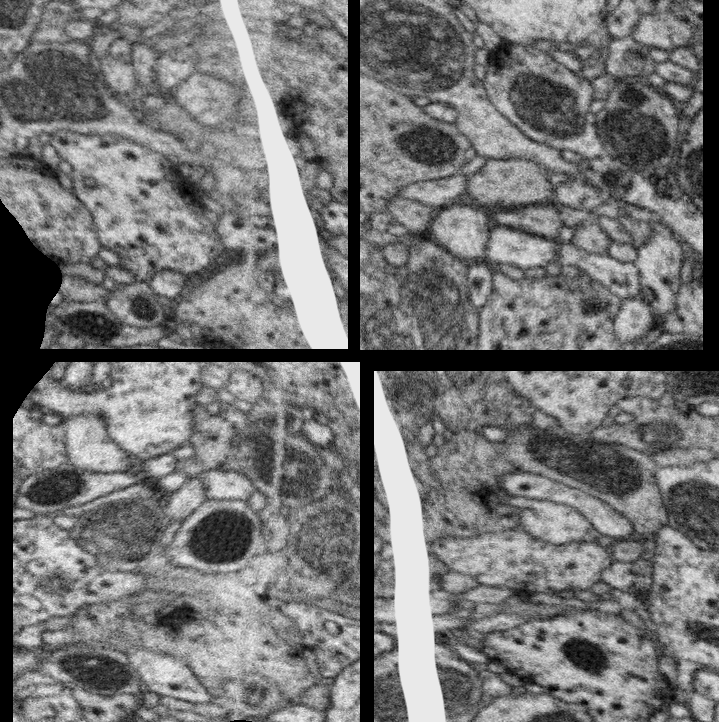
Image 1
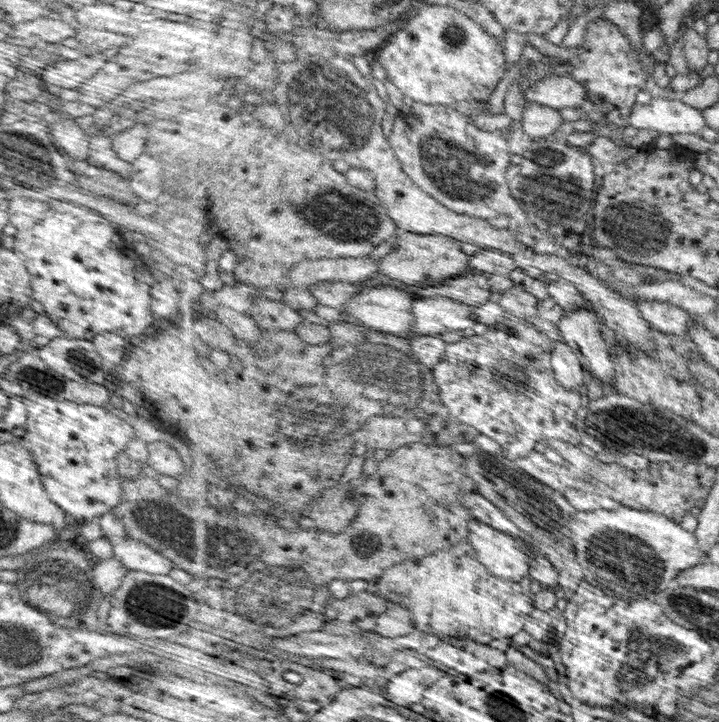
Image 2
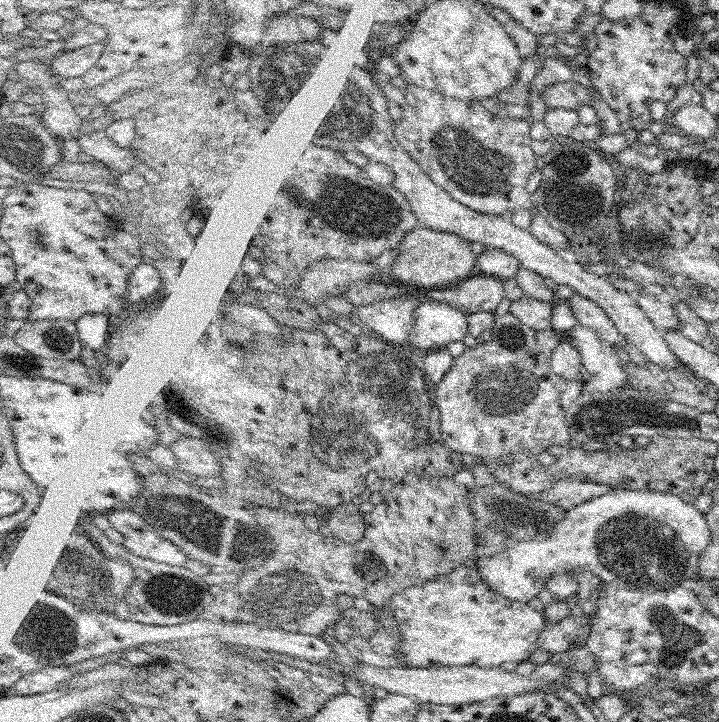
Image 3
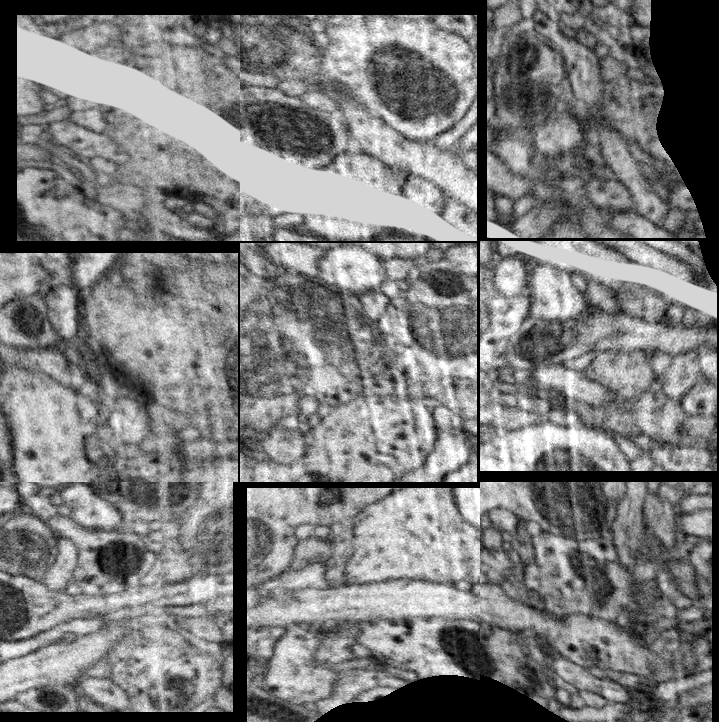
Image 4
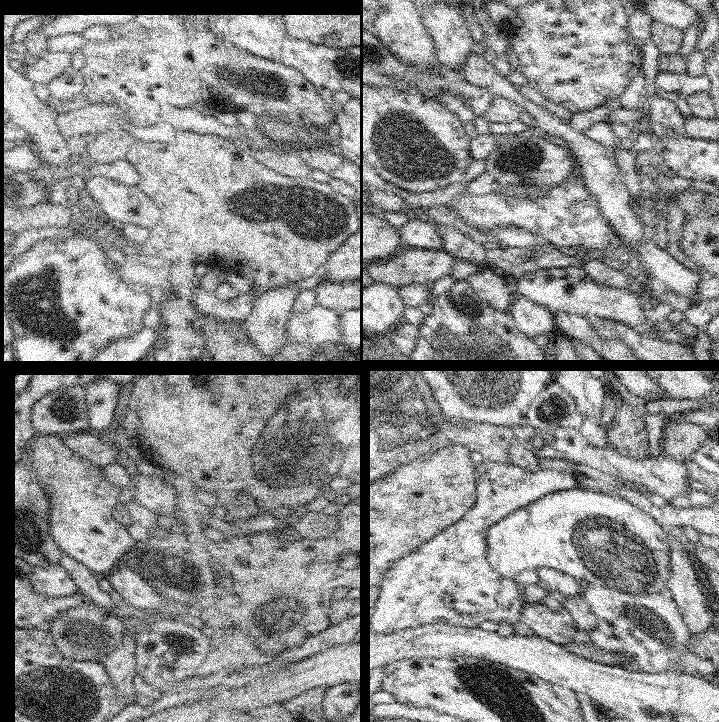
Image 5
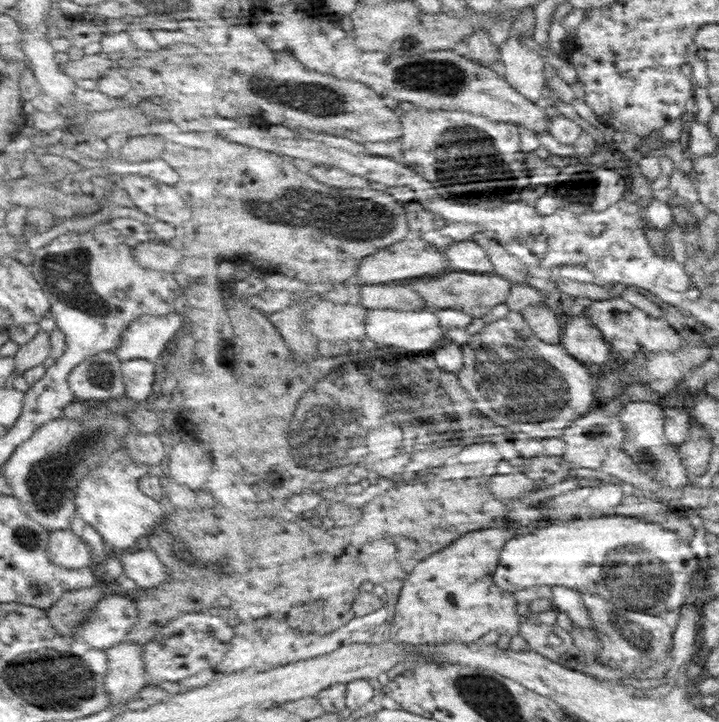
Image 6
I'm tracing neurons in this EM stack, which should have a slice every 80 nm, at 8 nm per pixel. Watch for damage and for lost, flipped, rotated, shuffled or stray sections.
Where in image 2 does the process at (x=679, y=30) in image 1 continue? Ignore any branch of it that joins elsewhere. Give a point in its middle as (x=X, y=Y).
(x=559, y=92)

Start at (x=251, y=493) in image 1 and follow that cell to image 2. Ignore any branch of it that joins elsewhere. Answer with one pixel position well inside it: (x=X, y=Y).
(x=134, y=556)

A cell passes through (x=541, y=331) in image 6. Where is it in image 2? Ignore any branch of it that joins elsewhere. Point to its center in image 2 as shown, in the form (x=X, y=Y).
(x=518, y=301)

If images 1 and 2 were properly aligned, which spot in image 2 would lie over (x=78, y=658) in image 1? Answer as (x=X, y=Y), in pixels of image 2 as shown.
(x=45, y=721)

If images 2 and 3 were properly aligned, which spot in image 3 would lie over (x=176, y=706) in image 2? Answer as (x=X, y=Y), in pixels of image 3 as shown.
(x=189, y=693)

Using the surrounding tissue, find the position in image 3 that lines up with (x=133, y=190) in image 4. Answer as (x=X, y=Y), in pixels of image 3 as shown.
(x=157, y=212)

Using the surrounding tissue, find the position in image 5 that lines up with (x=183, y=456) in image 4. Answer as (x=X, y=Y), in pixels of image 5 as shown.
(x=213, y=530)

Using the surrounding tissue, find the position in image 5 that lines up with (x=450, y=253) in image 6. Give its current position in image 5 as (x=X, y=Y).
(x=393, y=231)

